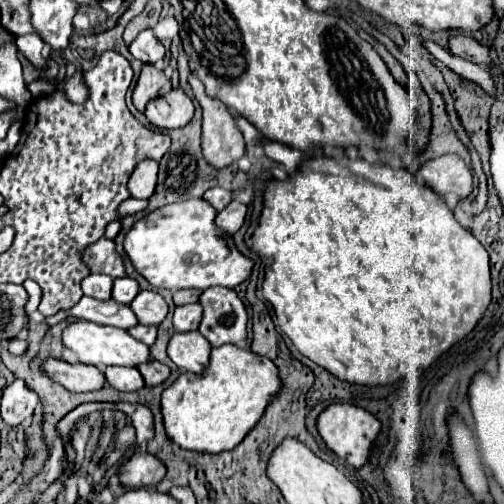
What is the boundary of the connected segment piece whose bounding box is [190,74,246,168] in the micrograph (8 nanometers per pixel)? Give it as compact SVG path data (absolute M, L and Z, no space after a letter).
M190 74L190 86L202 106L202 154L214 168L226 168L244 156L244 138L236 128L228 108L216 98L208 98L204 84Z

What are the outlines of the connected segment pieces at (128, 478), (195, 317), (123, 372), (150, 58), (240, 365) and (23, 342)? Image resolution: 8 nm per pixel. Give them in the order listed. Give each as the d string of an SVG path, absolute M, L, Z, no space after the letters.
M152 454L130 456L118 468L118 480L124 490L156 486L164 478L164 474L166 474L164 464L158 458L154 458Z
M198 302L196 304L184 304L184 306L176 306L172 324L174 324L176 332L198 330L200 318L202 318L202 306Z
M108 366L108 368L104 368L104 376L106 376L106 382L116 390L134 392L144 386L144 378L140 376L140 372L136 368Z
M150 28L140 32L128 48L130 48L132 56L144 64L156 64L158 60L164 58L164 46L160 44L160 40L154 36L154 32Z
M234 344L212 348L212 358L204 374L184 372L162 392L160 406L166 436L180 448L192 452L214 454L232 450L260 420L278 388L280 378L268 358Z
M23 330L21 333L14 339L8 341L8 349L14 355L22 355L28 347L27 343L27 331Z

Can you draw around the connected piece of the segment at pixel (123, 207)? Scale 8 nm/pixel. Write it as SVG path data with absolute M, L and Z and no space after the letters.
M129 198L120 204L118 212L120 217L125 217L127 215L144 210L146 206L148 206L148 200Z

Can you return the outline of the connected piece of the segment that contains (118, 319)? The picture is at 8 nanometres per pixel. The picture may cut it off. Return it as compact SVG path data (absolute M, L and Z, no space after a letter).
M82 296L82 300L72 310L48 316L44 322L48 326L52 326L52 324L58 324L60 320L64 320L66 316L74 316L74 318L80 318L80 320L90 320L90 322L96 322L96 324L116 326L116 328L124 328L124 330L138 324L138 320L136 320L134 312L130 310L130 306L118 304L114 300L100 302L100 300L90 298L90 296Z

